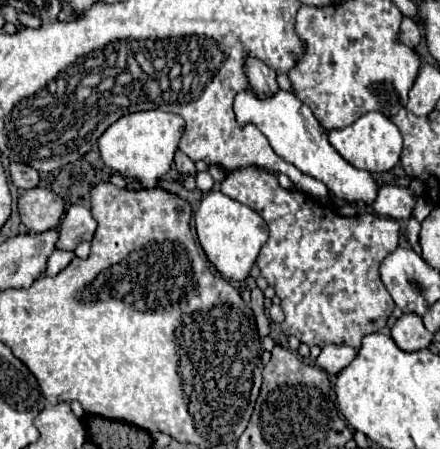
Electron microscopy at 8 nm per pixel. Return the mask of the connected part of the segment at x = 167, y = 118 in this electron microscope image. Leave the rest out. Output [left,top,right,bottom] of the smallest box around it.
[98,109,184,189]

